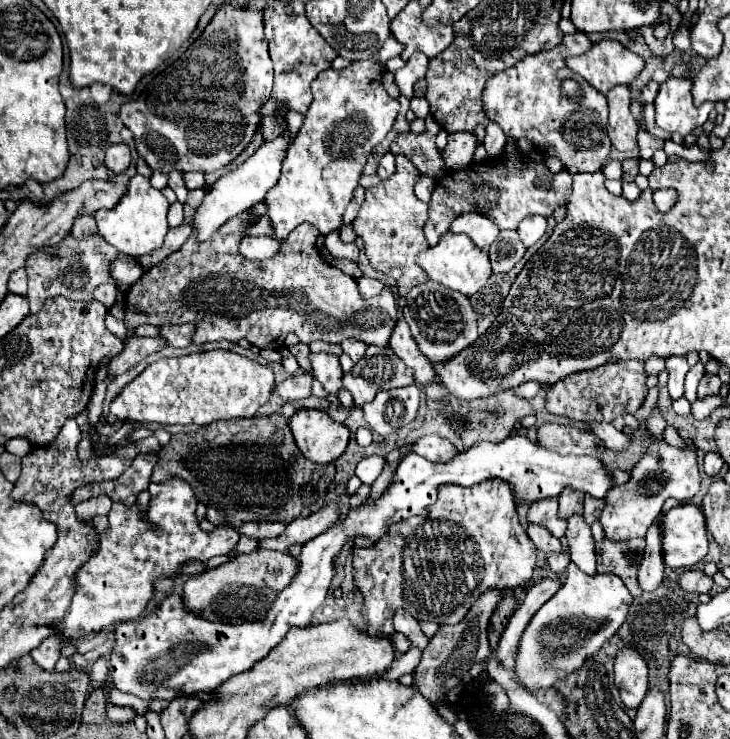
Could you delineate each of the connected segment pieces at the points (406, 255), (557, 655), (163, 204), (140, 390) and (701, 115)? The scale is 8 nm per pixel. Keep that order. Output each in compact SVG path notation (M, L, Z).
M397 155L397 171L389 179L365 191L363 207L359 209L353 231L365 241L365 253L373 269L383 271L399 283L399 295L407 295L417 283L425 283L429 277L415 263L417 253L429 249L429 243L423 235L423 225L427 221L427 203L419 201L413 193L415 183L421 173L417 167L403 155Z
M571 565L567 567L565 583L549 603L545 603L529 621L521 635L521 643L515 655L515 679L529 691L551 689L595 655L595 651L611 639L623 625L629 607L633 603L625 583L613 573L585 575L575 571L571 577Z
M135 175L129 181L127 193L121 197L121 203L117 203L111 211L101 209L95 213L97 233L123 255L129 257L147 255L163 245L163 239L169 231L167 209L169 209L169 201L163 197L163 193L153 189L147 177Z
M205 351L205 353L191 353L187 357L177 359L159 359L151 363L139 377L135 377L113 401L111 401L111 413L109 423L115 421L137 421L137 423L149 423L155 421L159 425L189 425L194 423L206 426L219 419L247 419L257 413L259 407L263 407L275 387L275 375L269 367L259 365L257 361L251 361L239 353L231 351Z
M669 77L655 99L657 109L657 125L667 133L689 135L693 129L703 127L713 111L711 103L701 107L693 105L691 97L691 81L685 77Z

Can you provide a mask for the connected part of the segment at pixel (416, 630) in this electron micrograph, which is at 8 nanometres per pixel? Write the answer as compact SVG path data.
M395 611L393 627L395 627L395 631L405 633L409 637L409 641L413 645L417 645L419 649L425 649L429 645L429 639L423 635L417 619L413 619L413 615L409 615L409 611Z

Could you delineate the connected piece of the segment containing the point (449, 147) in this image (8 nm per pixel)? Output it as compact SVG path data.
M451 133L449 141L441 153L445 167L451 171L459 171L471 165L473 153L477 147L477 139L471 133Z

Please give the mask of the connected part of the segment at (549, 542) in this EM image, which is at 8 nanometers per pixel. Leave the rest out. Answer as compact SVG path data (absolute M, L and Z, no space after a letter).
M529 523L527 535L529 535L529 539L535 543L535 547L539 551L545 551L545 553L549 553L549 551L561 551L561 541L557 537L549 535L549 531L545 531L545 527L537 527L537 525Z

